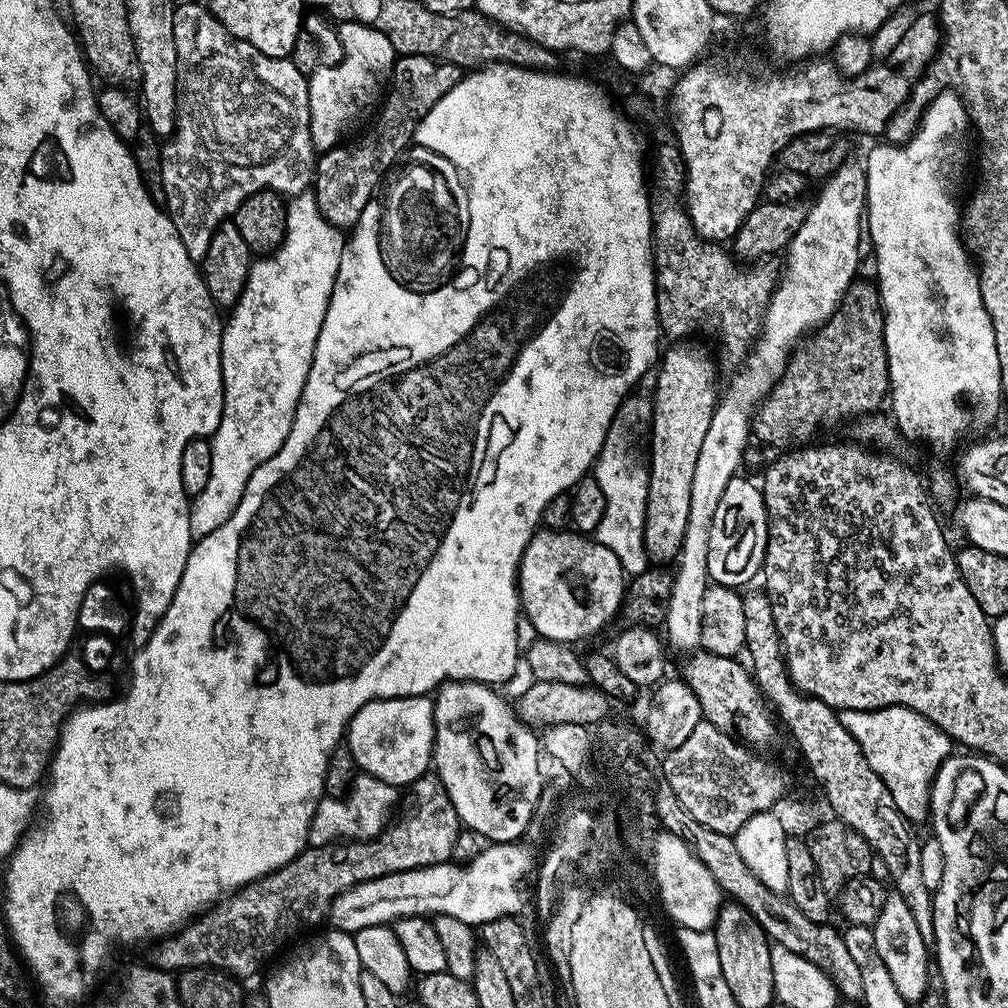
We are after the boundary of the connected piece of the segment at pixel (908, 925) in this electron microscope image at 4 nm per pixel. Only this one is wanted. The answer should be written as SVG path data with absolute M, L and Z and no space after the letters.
M889 894L888 897L885 895L880 905L880 913L876 915L876 921L870 927L874 934L878 958L882 958L886 970L890 970L890 978L894 978L898 994L902 994L902 998L909 1002L921 1001L926 994L924 991L928 988L930 944L922 938L922 934L918 934L918 926L904 899L895 894Z

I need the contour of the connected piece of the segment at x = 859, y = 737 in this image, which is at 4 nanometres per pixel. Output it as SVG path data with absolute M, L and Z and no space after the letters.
M893 706L878 708L866 712L839 713L838 719L853 738L860 744L864 757L886 782L890 794L894 798L894 806L905 820L929 819L928 794L932 787L932 779L943 760L947 760L954 752L954 741L941 728L931 724L922 714L909 708Z

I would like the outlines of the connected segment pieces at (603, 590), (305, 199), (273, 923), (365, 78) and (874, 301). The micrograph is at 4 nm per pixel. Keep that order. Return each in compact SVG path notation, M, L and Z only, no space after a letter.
M537 530L530 538L526 550L520 559L520 571L518 573L518 591L520 593L520 606L523 615L532 623L532 628L536 631L537 637L545 640L558 640L561 642L574 642L572 640L584 640L587 636L592 636L595 632L600 632L620 611L620 603L624 600L626 591L626 573L624 567L618 562L618 558L606 546L602 546L600 541L589 538L575 530Z
M315 191L300 192L291 197L287 205L284 241L275 252L253 259L246 286L238 302L227 313L220 334L224 405L220 424L210 437L210 482L206 482L206 490L202 490L202 494L198 494L190 504L190 534L194 538L214 534L222 522L231 518L234 510L238 510L238 502L242 502L250 474L254 474L262 462L274 458L282 442L286 442L296 417L296 407L302 398L302 390L306 386L306 378L310 374L318 334L322 330L322 322L326 318L328 303L336 285L338 266L342 262L346 243L341 229L329 224L328 219L318 210Z
M422 774L415 782L413 782L407 789L408 801L403 804L399 809L400 821L397 824L391 823L385 827L383 833L376 837L374 840L362 840L359 842L337 842L335 844L327 844L321 848L313 848L311 846L305 847L304 851L300 852L297 856L290 861L286 866L282 866L277 872L271 872L268 876L264 876L261 880L254 881L253 884L247 884L245 888L240 888L237 892L231 893L224 897L223 900L211 905L207 912L201 912L195 920L184 925L178 932L172 933L171 936L161 939L158 947L160 949L156 952L156 960L154 960L155 967L163 968L165 972L173 974L179 973L185 968L218 968L221 972L228 973L229 976L237 978L245 978L244 976L252 976L264 964L264 959L271 954L275 948L280 948L288 940L288 932L296 932L303 926L304 920L308 924L316 924L320 919L324 920L326 913L332 905L332 900L336 896L342 894L344 891L349 891L355 884L365 883L370 879L382 878L383 875L388 875L391 872L412 871L415 868L424 868L434 866L435 864L446 863L452 860L452 851L454 844L458 838L462 825L458 814L454 810L454 806L450 802L450 798L446 794L446 790L442 786L442 782L435 774Z
M344 22L339 27L344 57L337 64L325 63L307 77L310 138L312 147L320 154L329 152L341 143L347 137L344 135L371 110L372 103L381 99L382 89L398 56L392 49L390 38L386 38L386 34L382 34L377 28L355 22Z
M853 281L832 317L816 328L803 341L802 347L791 355L780 379L751 416L751 435L756 440L758 438L766 444L774 444L788 439L790 434L810 432L822 424L834 424L838 420L848 422L867 416L868 413L879 413L882 408L880 403L883 400L885 403L889 395L888 359L884 349L884 309L880 305L879 289L873 283Z

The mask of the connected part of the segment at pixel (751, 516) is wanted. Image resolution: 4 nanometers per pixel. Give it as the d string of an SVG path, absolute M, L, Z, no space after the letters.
M735 478L729 482L714 513L710 526L708 575L715 583L725 584L728 588L743 589L752 579L761 575L764 567L764 551L768 545L768 511L764 505L764 493L748 480Z

